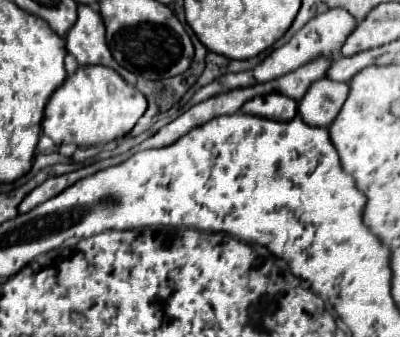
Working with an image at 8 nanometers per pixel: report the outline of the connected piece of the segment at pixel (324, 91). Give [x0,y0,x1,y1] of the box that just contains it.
[298,79,348,127]

